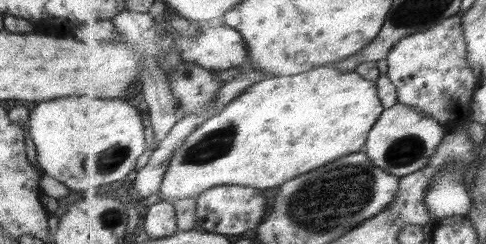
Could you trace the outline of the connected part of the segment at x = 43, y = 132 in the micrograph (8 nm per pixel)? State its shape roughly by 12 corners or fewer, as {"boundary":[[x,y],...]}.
{"boundary":[[119,98],[40,101],[28,124],[43,175],[121,190],[147,151]]}

